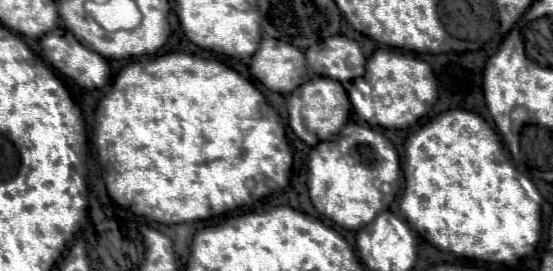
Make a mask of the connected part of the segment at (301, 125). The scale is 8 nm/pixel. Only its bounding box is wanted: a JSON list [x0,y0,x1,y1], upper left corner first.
[287,76,350,146]

